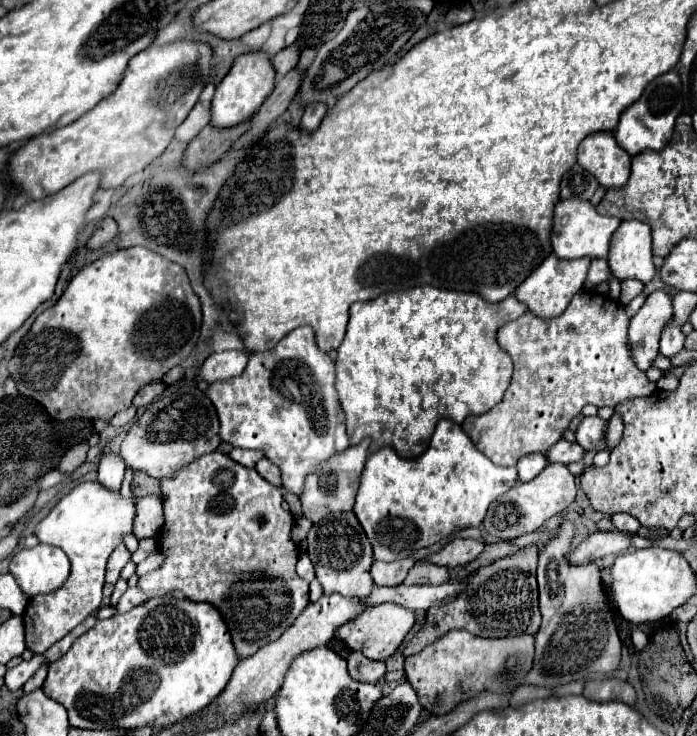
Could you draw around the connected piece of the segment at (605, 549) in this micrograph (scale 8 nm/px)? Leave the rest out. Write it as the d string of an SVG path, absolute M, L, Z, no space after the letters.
M593 532L583 544L579 544L571 554L569 560L577 564L587 564L593 560L599 560L609 554L621 554L629 550L631 536L625 532Z

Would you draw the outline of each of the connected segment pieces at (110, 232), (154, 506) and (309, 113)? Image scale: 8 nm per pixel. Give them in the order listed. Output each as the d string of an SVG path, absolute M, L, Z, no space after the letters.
M105 218L97 230L93 232L93 236L87 240L87 248L89 250L99 250L101 246L105 246L107 242L111 242L117 236L117 222L113 218Z
M145 496L137 500L137 516L133 534L143 540L157 536L163 526L163 506L157 496Z
M325 104L309 106L309 110L305 110L305 114L303 114L303 120L301 120L301 128L303 128L303 130L309 130L309 132L317 130L317 126L321 124L321 120L323 120L325 112L327 112L327 106L325 106Z

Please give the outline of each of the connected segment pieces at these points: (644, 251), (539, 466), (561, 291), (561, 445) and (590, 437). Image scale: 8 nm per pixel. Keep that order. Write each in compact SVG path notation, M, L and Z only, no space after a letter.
M635 218L623 220L613 234L607 262L615 278L635 278L647 284L655 276L649 226Z
M527 454L517 462L519 482L533 480L545 466L549 466L549 462L545 462L545 454Z
M549 254L545 258L545 262L533 270L515 290L515 296L529 306L529 312L533 312L539 318L553 318L563 314L563 310L567 308L567 304L571 302L571 298L581 290L587 270L589 270L589 262L591 258L581 258L581 260L561 260L555 254Z
M561 440L555 446L551 446L551 450L547 452L549 462L561 462L561 464L571 464L581 460L585 454L585 450L581 450L581 446L577 442L567 442Z
M591 416L591 418L583 418L579 428L575 430L575 438L577 442L585 448L591 450L597 446L597 442L603 440L605 434L605 422L599 416Z

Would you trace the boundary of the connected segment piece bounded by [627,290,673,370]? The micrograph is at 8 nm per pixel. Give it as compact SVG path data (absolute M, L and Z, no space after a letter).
M657 290L647 296L641 310L629 322L629 348L639 370L647 370L659 352L659 336L665 322L673 316L671 296Z

